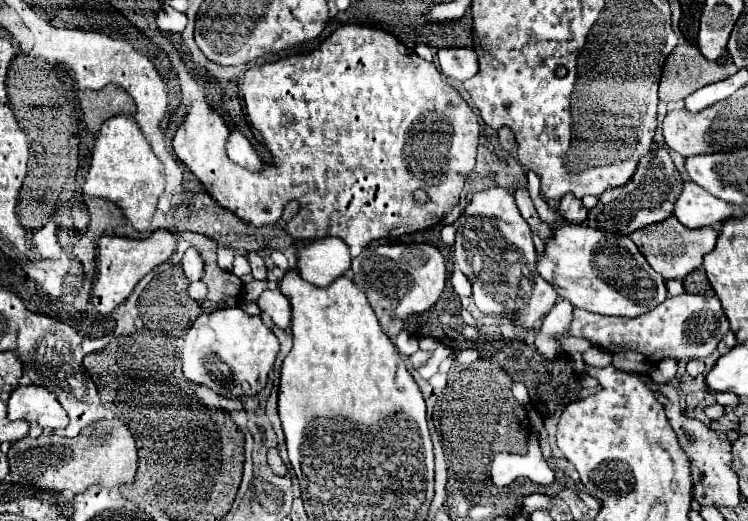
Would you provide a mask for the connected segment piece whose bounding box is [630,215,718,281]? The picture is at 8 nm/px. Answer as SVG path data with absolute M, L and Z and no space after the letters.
M674 215L660 223L630 233L630 239L636 243L636 247L652 265L652 269L660 273L664 279L678 279L678 281L682 281L690 271L702 265L704 255L714 249L716 237L718 237L716 229L686 229Z

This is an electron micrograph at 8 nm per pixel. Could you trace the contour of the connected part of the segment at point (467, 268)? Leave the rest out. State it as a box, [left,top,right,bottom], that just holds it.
[454,187,556,339]

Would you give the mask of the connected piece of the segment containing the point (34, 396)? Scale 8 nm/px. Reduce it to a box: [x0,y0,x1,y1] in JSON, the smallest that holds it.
[8,385,68,431]

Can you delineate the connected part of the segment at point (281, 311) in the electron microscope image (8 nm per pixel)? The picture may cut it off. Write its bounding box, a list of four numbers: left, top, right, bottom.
[258,289,292,329]

